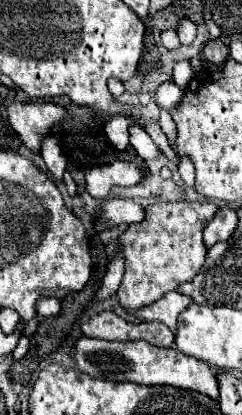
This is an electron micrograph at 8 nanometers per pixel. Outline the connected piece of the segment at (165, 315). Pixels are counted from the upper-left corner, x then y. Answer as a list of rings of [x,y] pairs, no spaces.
[[[172,291],[172,293],[166,293],[160,301],[152,303],[152,307],[144,307],[144,309],[138,309],[138,311],[130,311],[138,317],[142,317],[144,321],[160,321],[160,323],[166,323],[172,333],[176,335],[176,319],[178,319],[178,313],[182,313],[188,305],[192,303],[192,297],[180,293],[180,291]]]

